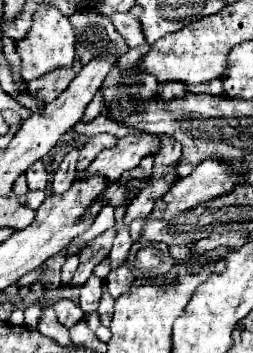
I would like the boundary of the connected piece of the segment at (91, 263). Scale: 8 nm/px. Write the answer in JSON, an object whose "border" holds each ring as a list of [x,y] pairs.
{"border":[[[114,228],[100,234],[98,238],[94,238],[90,242],[90,248],[84,248],[84,252],[80,254],[80,266],[78,266],[74,278],[70,280],[68,286],[82,286],[92,276],[94,266],[108,256],[108,252],[112,248],[112,238],[114,238]]]}

